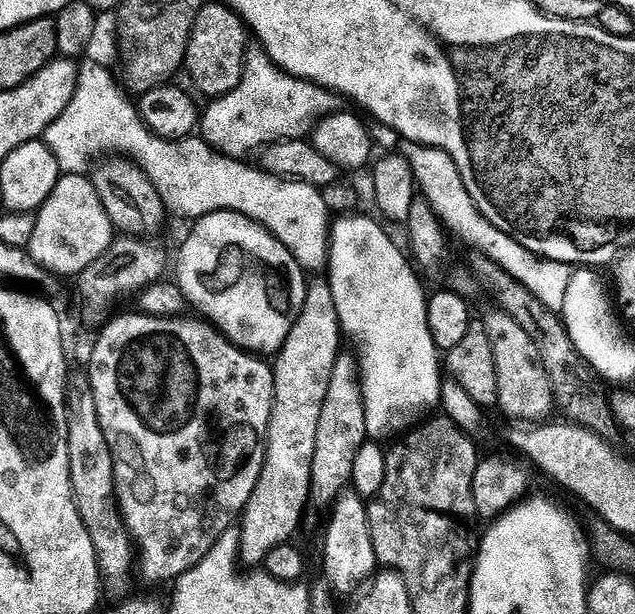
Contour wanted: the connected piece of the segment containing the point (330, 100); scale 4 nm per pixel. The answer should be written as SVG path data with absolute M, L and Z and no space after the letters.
M275 69L273 73L274 78L266 74L243 77L236 89L209 103L210 107L200 118L200 134L213 150L242 160L249 150L257 151L276 142L305 139L322 119L330 117L336 101L331 91L314 82L294 78L285 70Z

